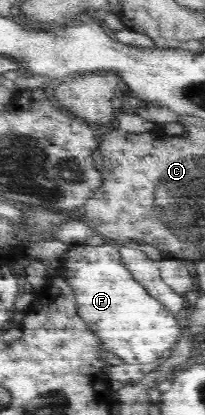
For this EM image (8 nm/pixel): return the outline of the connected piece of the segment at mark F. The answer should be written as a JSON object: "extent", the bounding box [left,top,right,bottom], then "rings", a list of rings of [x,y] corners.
{"extent":[60,244,181,364],"rings":[[[118,244],[72,245],[66,252],[60,272],[65,272],[67,282],[74,290],[77,301],[76,312],[88,324],[89,330],[100,341],[104,350],[116,354],[128,364],[148,364],[161,361],[162,354],[169,354],[181,335],[181,328],[174,315],[158,300],[154,299],[146,288],[142,287],[122,263]]]}

